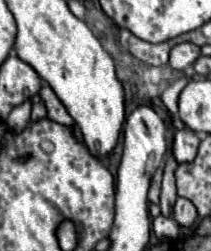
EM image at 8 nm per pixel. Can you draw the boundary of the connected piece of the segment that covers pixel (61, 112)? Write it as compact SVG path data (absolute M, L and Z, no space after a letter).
M44 83L42 85L42 89L40 89L40 97L44 99L44 103L46 103L46 109L48 109L48 117L52 119L52 121L56 121L56 123L62 123L62 125L70 125L70 127L74 127L74 133L76 133L76 137L78 139L82 139L80 137L80 131L78 131L78 127L74 125L74 121L72 121L72 117L68 115L68 111L64 109L64 105L58 101L58 97L54 95L54 91Z

